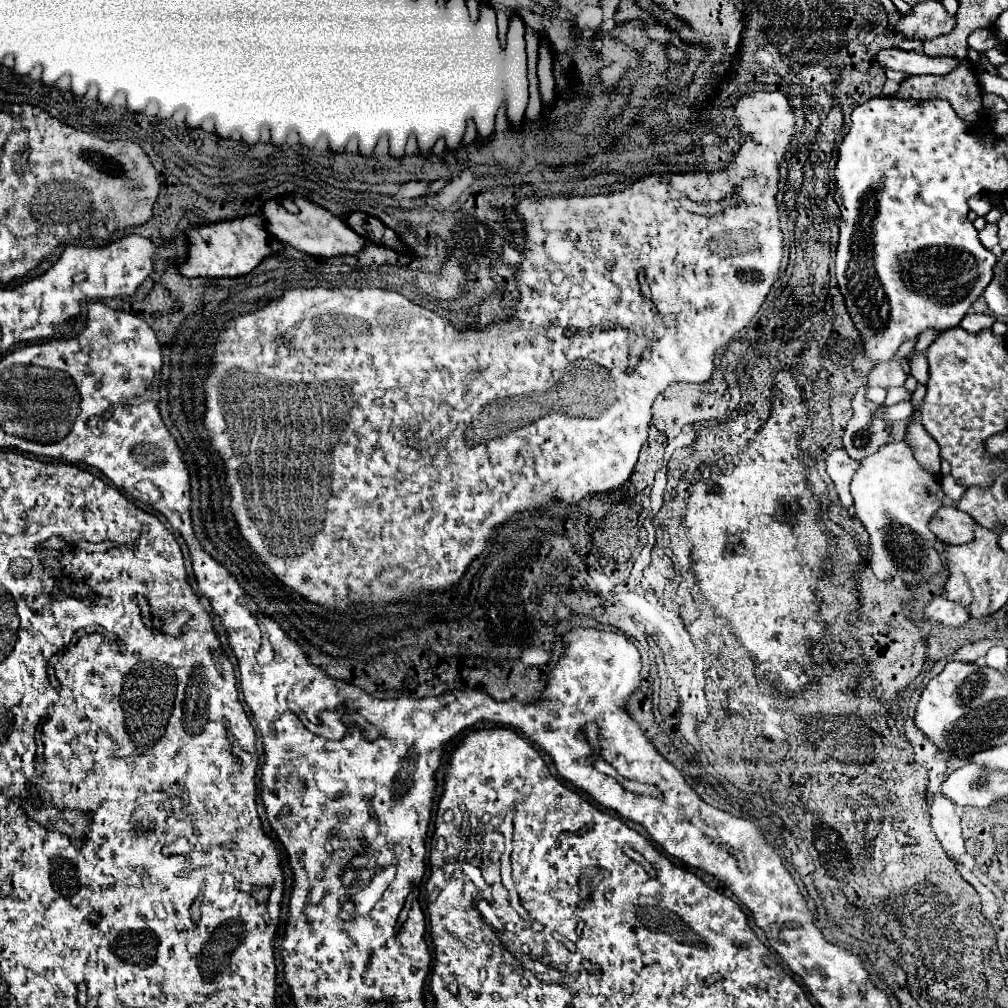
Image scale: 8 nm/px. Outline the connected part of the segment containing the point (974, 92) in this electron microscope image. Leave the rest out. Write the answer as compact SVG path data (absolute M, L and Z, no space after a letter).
M955 68L945 76L925 76L925 78L909 76L895 96L917 100L943 98L951 102L951 106L961 118L977 122L983 110L981 94L983 88L973 72L969 72L967 68Z

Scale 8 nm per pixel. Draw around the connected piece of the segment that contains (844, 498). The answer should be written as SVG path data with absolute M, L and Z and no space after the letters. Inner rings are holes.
M841 448L841 450L835 450L829 458L827 458L827 474L831 476L835 488L837 488L837 494L839 494L839 500L845 508L849 508L853 504L853 496L851 496L851 480L855 476L855 472L859 470L861 462L859 460L853 460L847 456L847 452Z

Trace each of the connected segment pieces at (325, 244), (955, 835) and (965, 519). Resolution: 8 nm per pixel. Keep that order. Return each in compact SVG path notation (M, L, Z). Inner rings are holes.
M297 198L295 200L299 212L297 214L291 214L287 212L281 204L277 204L275 200L269 200L265 206L263 206L263 214L265 214L265 220L269 224L269 232L279 238L281 242L285 244L291 244L293 248L297 248L299 252L305 252L309 256L325 256L325 258L333 258L333 256L355 256L359 254L365 246L367 246L367 240L363 236L359 236L353 228L349 228L347 220L341 218L341 216L335 216L331 214L329 210L305 200L305 198Z
M935 796L931 804L931 826L943 850L949 854L949 858L961 862L961 856L965 854L965 846L961 838L959 816L955 814L955 804L949 798Z
M941 506L937 516L929 522L931 532L945 544L965 544L973 540L973 526L975 520L955 506Z

